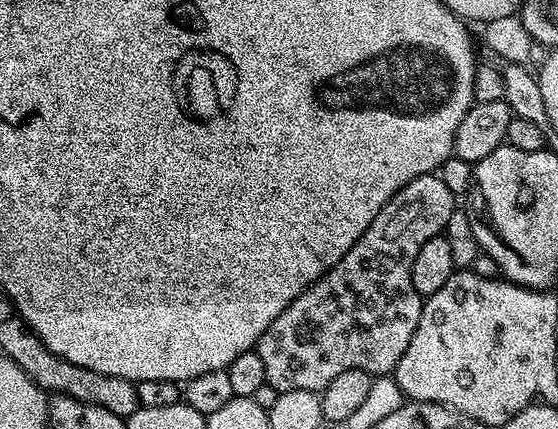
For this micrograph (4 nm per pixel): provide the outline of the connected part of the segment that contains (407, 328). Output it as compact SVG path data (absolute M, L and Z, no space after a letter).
M437 173L422 174L418 178L413 178L404 188L400 188L400 192L396 192L396 196L392 196L392 200L388 200L388 204L384 204L384 208L380 208L380 212L374 217L372 224L368 224L364 236L360 236L360 240L356 240L356 244L352 244L350 251L323 278L316 280L300 297L292 300L290 306L284 308L284 312L280 312L280 316L276 316L276 320L272 320L272 324L268 324L268 328L260 335L256 349L260 360L264 363L266 384L276 388L279 394L293 390L320 392L324 388L328 388L328 383L335 376L340 376L340 372L348 372L348 368L360 368L375 376L386 376L393 372L400 356L404 356L404 348L408 348L408 340L412 340L412 332L416 332L416 324L420 324L420 312L424 301L423 295L418 294L416 288L412 288L412 260L416 260L420 248L424 248L424 244L428 244L428 240L439 237L445 231L448 220L454 215L456 209L454 202L456 202L456 196L452 192L448 192L444 180L440 180Z

